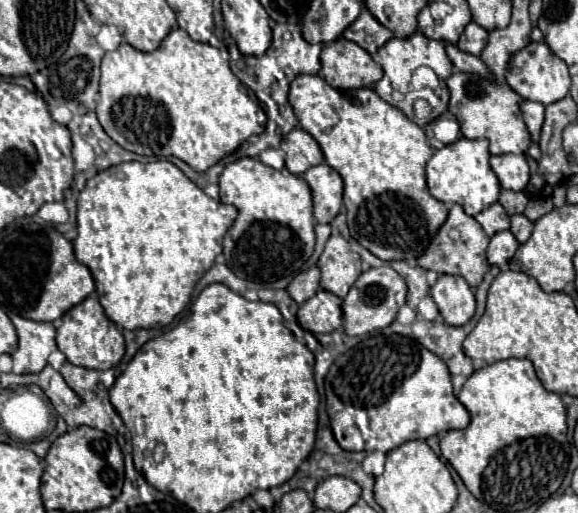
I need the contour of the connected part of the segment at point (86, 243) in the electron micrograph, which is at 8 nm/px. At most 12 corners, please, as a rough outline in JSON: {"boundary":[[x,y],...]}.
{"boundary":[[160,159],[77,200],[107,318],[167,326],[237,208]]}

